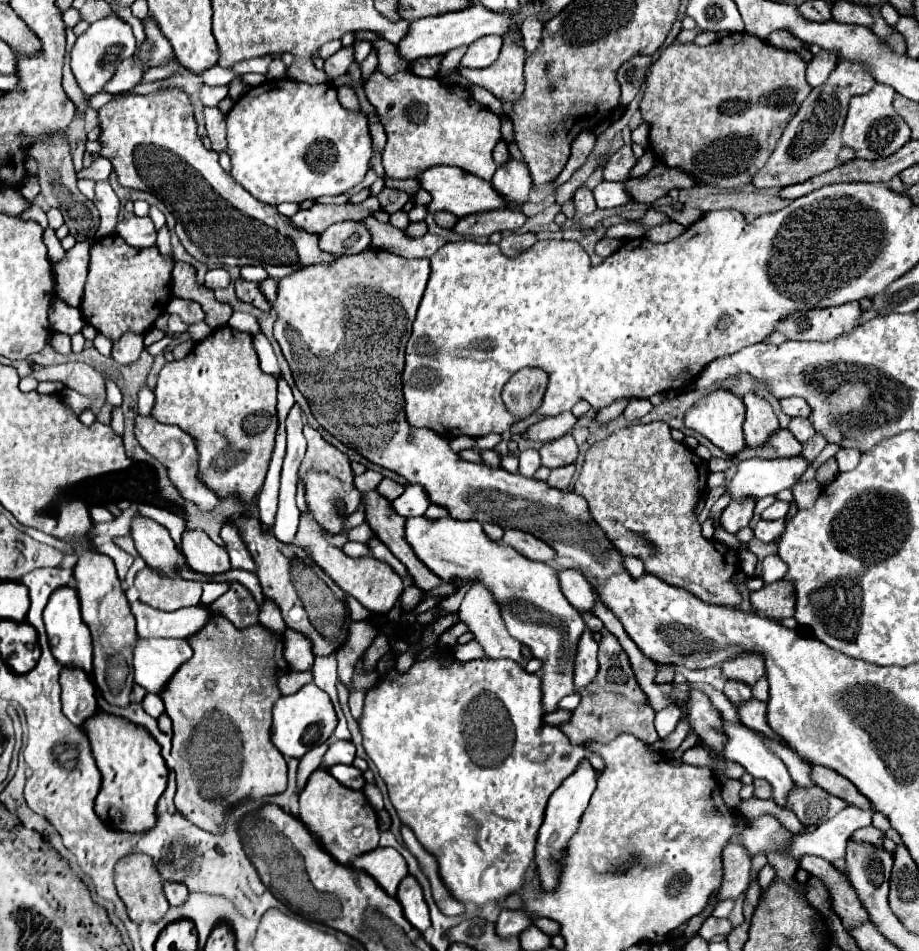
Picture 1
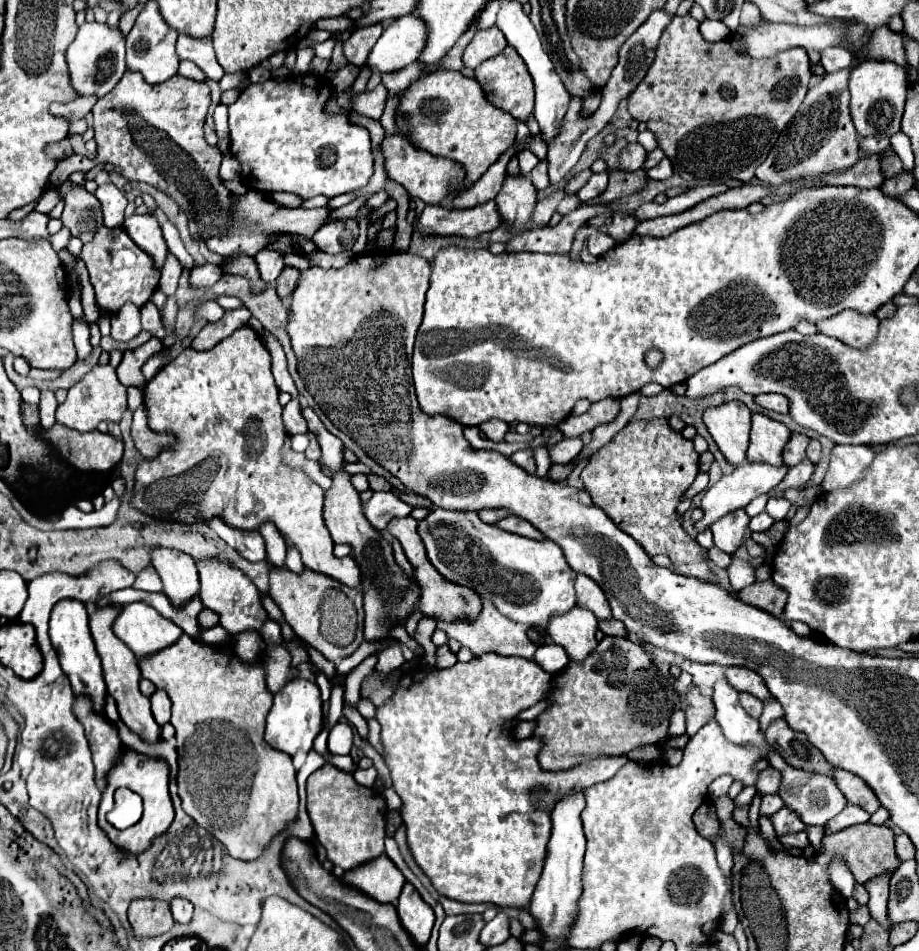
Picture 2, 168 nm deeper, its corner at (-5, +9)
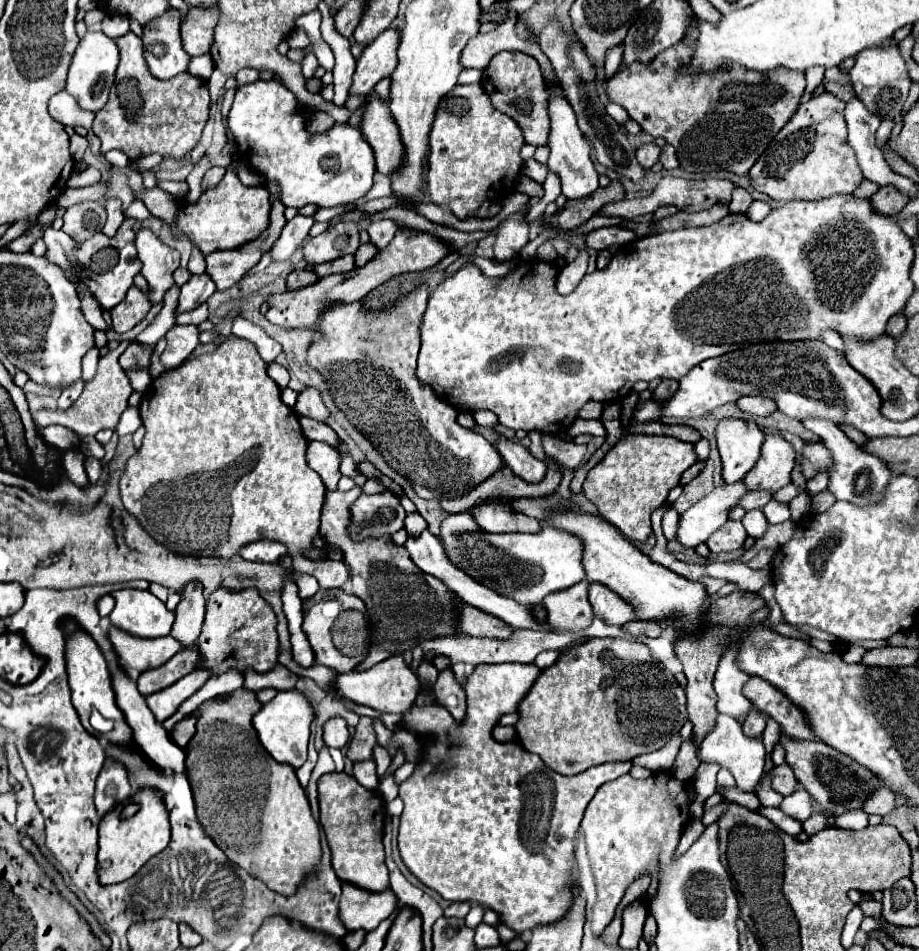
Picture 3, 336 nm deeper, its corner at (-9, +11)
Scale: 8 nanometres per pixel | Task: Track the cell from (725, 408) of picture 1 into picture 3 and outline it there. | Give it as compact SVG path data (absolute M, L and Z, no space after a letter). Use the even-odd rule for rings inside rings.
M725 419L717 425L717 445L725 483L743 481L761 455L765 433L753 421Z

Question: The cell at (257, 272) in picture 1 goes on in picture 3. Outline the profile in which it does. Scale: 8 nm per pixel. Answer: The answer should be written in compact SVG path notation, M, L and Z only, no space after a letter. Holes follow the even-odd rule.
M297 215L291 221L287 221L281 237L275 241L275 245L271 249L271 257L273 259L289 259L301 247L303 239L307 237L313 223L315 223L313 217L303 217L303 215Z

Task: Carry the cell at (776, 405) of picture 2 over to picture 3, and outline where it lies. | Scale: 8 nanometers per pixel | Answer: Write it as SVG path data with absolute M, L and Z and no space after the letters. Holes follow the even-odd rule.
M741 397L737 401L737 407L745 413L751 413L751 415L759 415L759 417L767 417L771 415L773 411L777 411L775 403L771 399L765 399L765 397Z

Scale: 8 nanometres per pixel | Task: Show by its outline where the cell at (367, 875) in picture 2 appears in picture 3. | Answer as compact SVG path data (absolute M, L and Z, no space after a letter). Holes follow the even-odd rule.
M343 883L343 895L339 901L339 921L347 931L373 931L387 915L395 909L393 891L369 893L363 889L355 889L351 883Z

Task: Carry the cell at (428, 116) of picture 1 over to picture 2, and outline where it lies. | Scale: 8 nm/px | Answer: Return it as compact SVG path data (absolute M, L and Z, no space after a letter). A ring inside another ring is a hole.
M457 71L427 73L427 77L415 79L399 95L395 111L403 113L411 125L411 133L403 133L403 137L423 151L461 163L467 171L467 185L473 185L513 145L517 135L515 119L503 109L495 109L475 79Z

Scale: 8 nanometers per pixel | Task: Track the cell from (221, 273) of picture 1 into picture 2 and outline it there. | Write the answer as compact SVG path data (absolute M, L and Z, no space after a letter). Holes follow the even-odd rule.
M205 263L205 265L197 265L191 269L191 285L195 287L211 287L219 281L219 277L223 275L223 267L221 265L211 265L211 263Z

